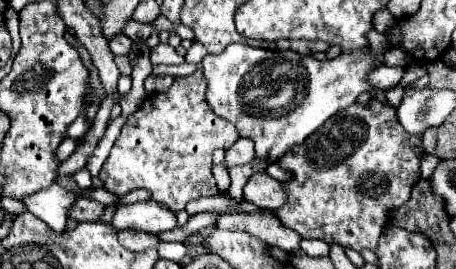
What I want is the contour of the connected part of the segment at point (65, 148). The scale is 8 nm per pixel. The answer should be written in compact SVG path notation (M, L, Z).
M63 139L63 143L55 149L55 157L57 157L59 161L65 161L65 159L75 151L75 145L77 145L75 139Z

